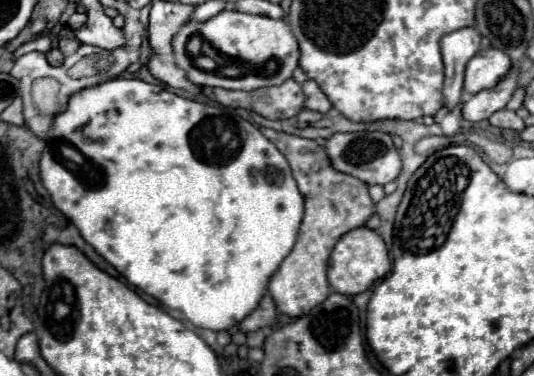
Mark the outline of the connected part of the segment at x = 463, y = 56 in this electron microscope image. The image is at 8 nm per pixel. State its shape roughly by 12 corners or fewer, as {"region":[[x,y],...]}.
{"region":[[476,28],[440,40],[446,80],[444,104],[460,104],[464,68],[480,50]]}

